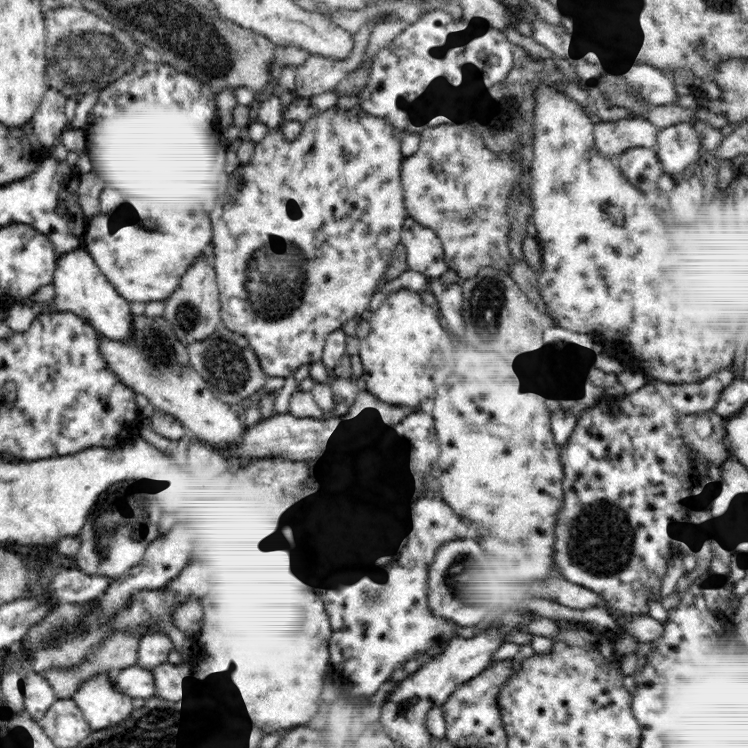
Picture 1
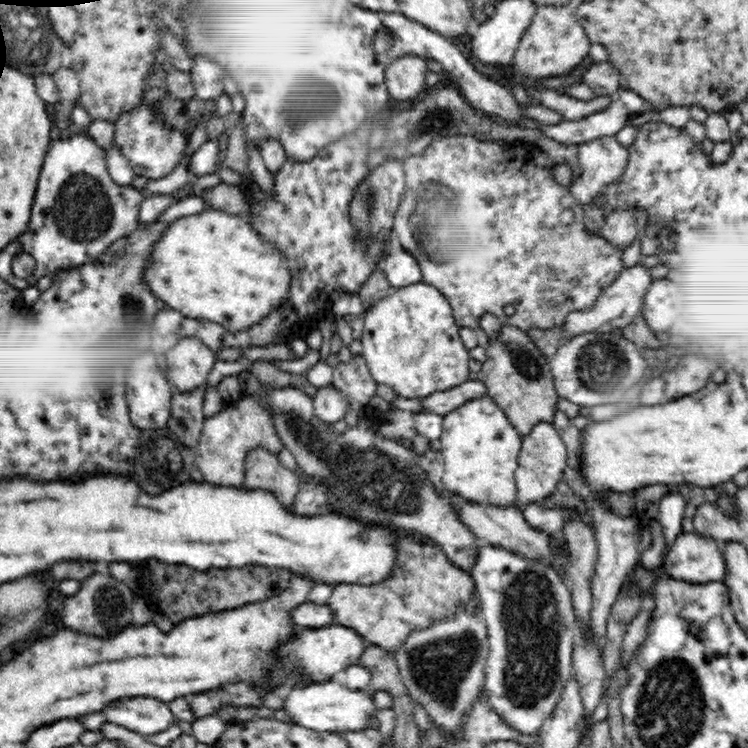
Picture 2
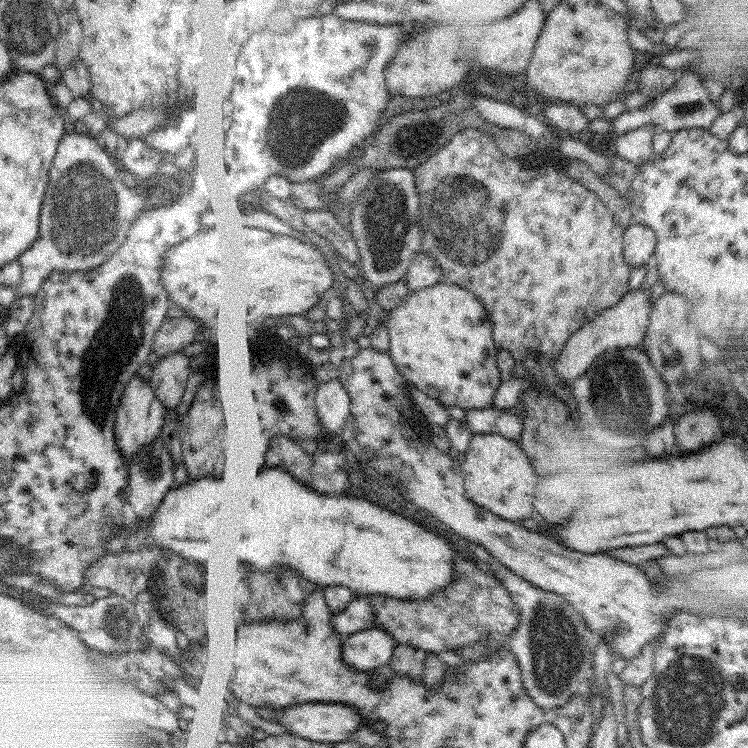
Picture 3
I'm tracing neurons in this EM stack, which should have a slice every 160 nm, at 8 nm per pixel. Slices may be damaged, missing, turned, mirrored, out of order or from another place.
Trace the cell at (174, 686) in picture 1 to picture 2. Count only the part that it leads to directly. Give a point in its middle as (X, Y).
(146, 716)

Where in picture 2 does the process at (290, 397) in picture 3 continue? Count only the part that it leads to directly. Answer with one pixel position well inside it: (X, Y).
(221, 455)

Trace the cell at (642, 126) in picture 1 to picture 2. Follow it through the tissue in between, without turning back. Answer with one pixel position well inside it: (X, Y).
(602, 159)

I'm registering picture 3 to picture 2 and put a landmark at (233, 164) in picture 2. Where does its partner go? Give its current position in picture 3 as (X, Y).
(237, 175)

